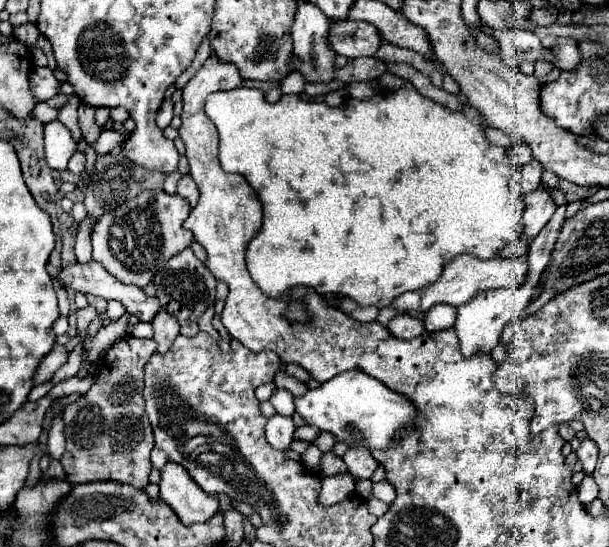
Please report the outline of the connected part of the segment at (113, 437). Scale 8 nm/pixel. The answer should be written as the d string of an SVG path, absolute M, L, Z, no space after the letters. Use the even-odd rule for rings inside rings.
M124 336L116 340L104 354L98 366L96 382L76 402L64 408L66 422L66 452L60 458L70 484L114 480L146 490L152 470L150 452L154 434L144 410L144 366L156 352L154 340ZM86 408L100 410L86 410Z

